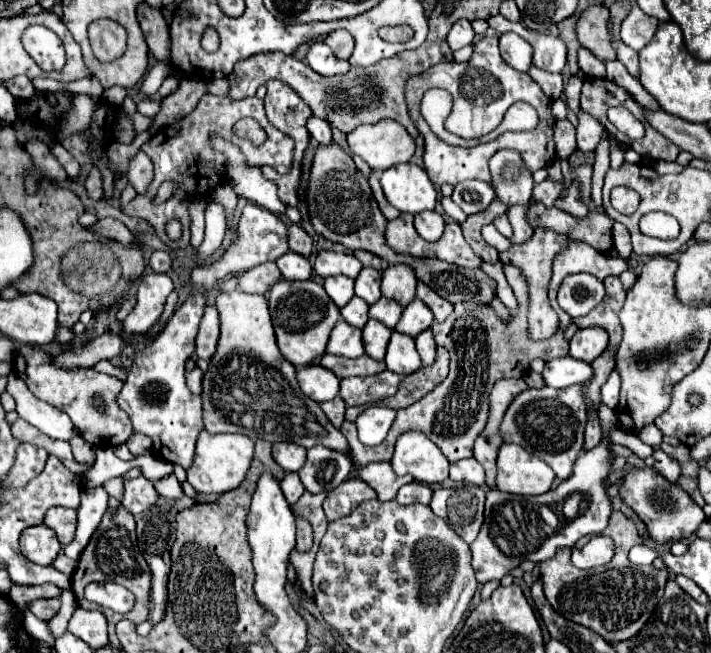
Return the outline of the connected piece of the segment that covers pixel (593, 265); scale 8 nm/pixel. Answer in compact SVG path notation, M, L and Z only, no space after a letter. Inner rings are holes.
M569 240L567 248L553 258L553 276L549 282L549 302L557 316L561 318L561 328L567 328L571 324L571 316L567 316L565 310L559 308L555 300L555 292L561 284L561 280L567 274L577 274L577 272L587 272L597 276L599 280L605 280L607 276L619 276L623 270L627 270L629 264L619 258L619 256L601 256L595 248L591 248L585 242L579 240Z

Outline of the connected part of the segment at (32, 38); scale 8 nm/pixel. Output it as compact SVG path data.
M45 26L27 28L23 34L23 46L29 56L47 72L61 70L65 66L64 46L57 34Z

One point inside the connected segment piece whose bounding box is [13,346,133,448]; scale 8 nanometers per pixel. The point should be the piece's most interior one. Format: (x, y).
(76, 391)

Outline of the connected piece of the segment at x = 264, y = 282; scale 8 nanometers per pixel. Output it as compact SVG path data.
M263 262L245 274L241 274L239 290L247 294L265 294L277 280L281 278L281 272L275 262Z

